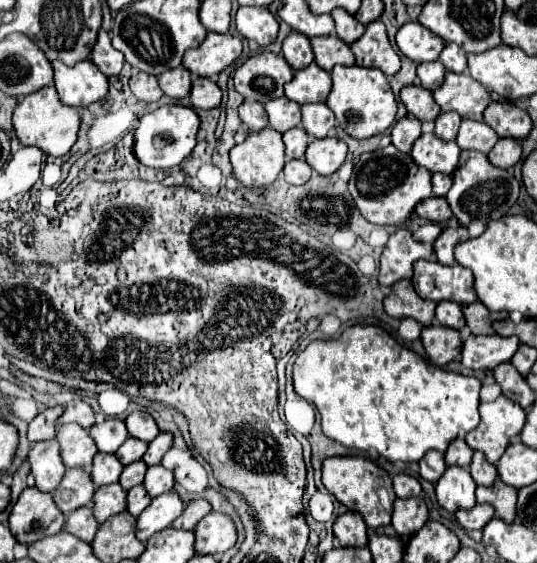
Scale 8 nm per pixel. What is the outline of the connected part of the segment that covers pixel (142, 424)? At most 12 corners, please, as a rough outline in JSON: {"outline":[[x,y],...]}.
{"outline":[[133,411],[127,419],[129,437],[151,441],[159,429],[145,411]]}

